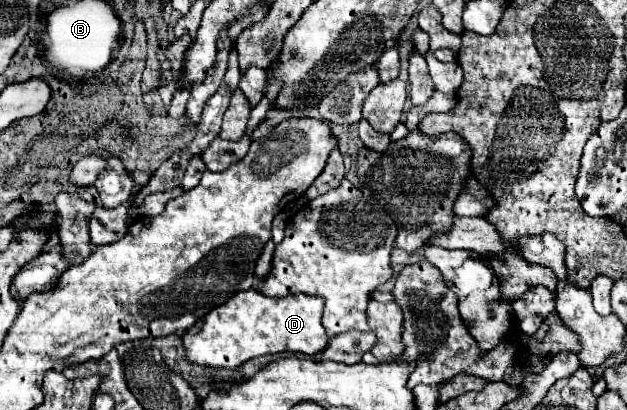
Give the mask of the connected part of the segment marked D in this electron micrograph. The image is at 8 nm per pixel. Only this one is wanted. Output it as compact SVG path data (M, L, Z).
M250 288L198 320L184 334L184 348L190 362L212 368L238 368L250 358L280 352L302 352L314 356L328 346L328 334L320 324L322 308L324 298L320 296L294 294L270 298Z

